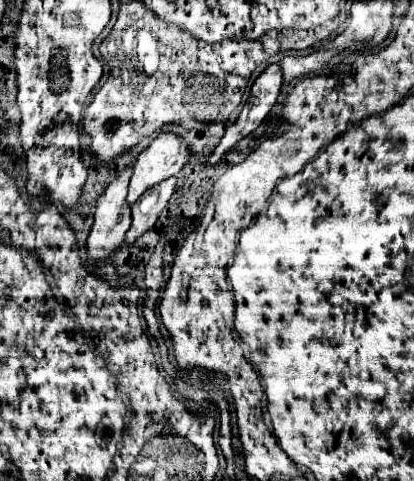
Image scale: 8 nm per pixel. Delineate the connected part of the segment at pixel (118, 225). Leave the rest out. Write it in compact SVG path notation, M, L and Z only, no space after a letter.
M128 166L98 198L94 224L86 240L86 254L92 266L108 258L124 242L126 230L130 228L130 208L126 208L126 188L132 166Z

